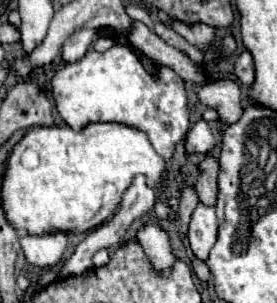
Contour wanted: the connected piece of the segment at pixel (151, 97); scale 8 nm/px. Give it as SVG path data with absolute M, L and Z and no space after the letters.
M115 44L105 52L87 50L83 60L57 70L51 86L59 116L73 130L89 122L123 122L147 132L153 148L165 160L171 160L175 144L189 132L185 82L171 68L161 68L157 76L147 74L129 46Z

